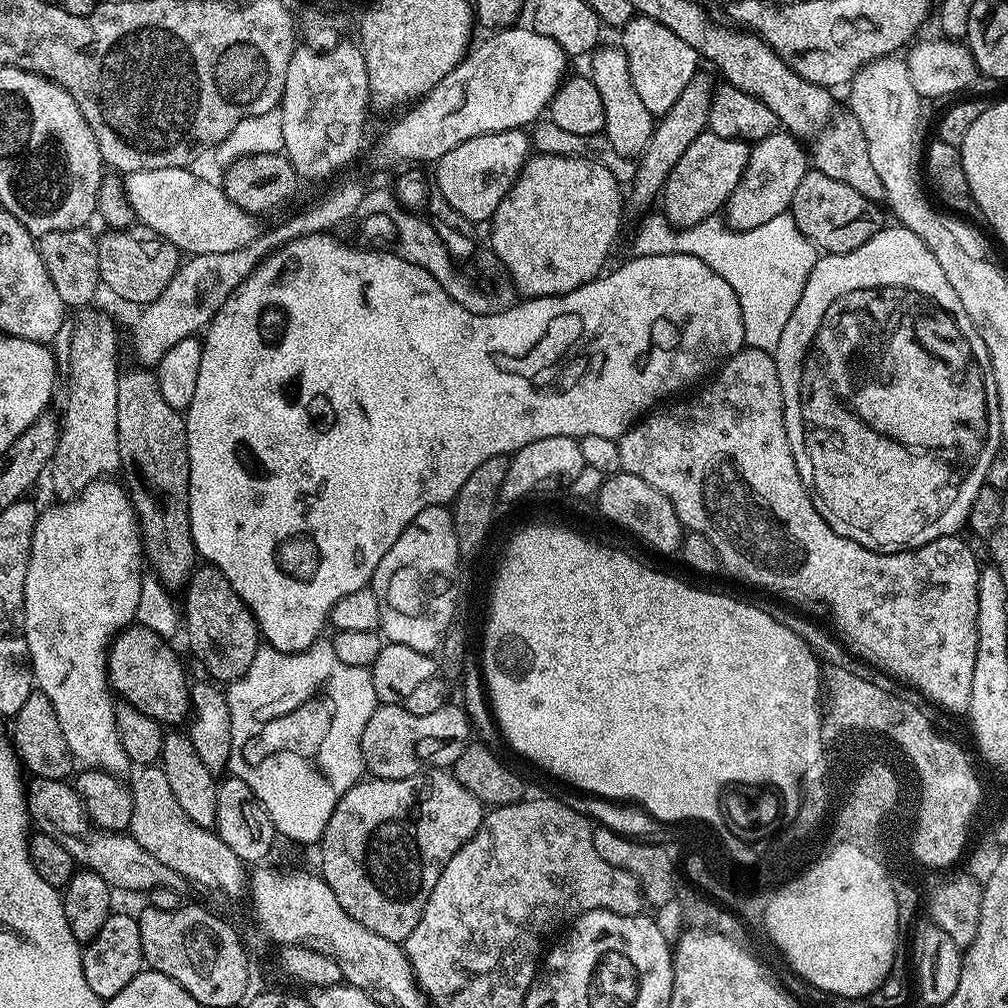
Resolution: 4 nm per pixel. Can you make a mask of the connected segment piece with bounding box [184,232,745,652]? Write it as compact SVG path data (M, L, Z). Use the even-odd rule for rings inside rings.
M319 232L282 245L275 252L271 252L262 263L257 264L256 269L232 291L230 298L226 298L226 302L216 312L212 323L203 333L204 349L202 350L202 366L198 369L198 387L194 390L194 402L190 402L184 416L188 461L190 462L190 530L194 538L197 557L201 561L207 562L211 567L217 568L228 579L232 589L238 593L242 602L246 602L246 606L252 611L263 643L279 652L305 652L312 643L321 639L323 632L320 631L323 630L324 624L326 628L326 621L334 602L338 602L338 598L346 598L346 594L354 594L354 590L369 587L378 562L382 562L382 554L386 554L386 550L390 550L390 546L394 546L394 542L398 542L402 530L406 530L406 526L410 526L410 522L414 522L414 518L423 508L429 508L435 504L451 505L462 489L462 485L466 482L466 478L488 458L494 458L495 455L511 457L513 452L522 450L522 446L530 446L530 442L538 442L538 438L558 438L559 436L579 438L594 434L601 438L619 441L620 437L649 410L655 409L661 402L680 394L675 394L675 392L680 392L683 388L690 387L691 384L697 383L696 385L699 385L701 383L699 380L703 376L705 378L711 377L725 360L729 360L733 354L745 347L742 310L738 306L738 298L734 294L734 290L730 290L730 282L726 282L726 278L714 274L714 270L710 270L710 266L706 266L706 262L702 262L685 252L658 254L657 256L633 255L632 260L626 261L621 268L614 269L612 273L609 271L607 274L601 274L596 279L586 282L561 296L524 298L519 301L521 304L516 304L513 308L504 306L490 313L489 316L479 316L470 310L466 310L458 302L454 302L454 298L450 298L450 294L446 294L446 290L442 290L439 282L422 266L415 264L411 258L404 257L403 260L402 257L395 256L392 252L384 252L388 250L369 250L367 247L364 247L365 249L351 248L350 245L343 244L342 241L335 240L334 237L335 235ZM267 308L281 308L284 311L284 333L281 334L280 340L274 341L273 344L264 337L264 332L260 329L260 319L263 318L264 311Z

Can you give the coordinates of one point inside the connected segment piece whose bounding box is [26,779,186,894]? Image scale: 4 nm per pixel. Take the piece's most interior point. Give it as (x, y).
(54, 806)

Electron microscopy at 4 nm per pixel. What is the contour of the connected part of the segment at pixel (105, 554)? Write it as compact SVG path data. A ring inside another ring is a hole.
M96 480L74 499L53 503L53 508L45 512L43 509L37 515L30 566L26 566L22 635L28 647L35 687L50 698L73 761L81 760L84 768L124 774L129 771L130 761L126 750L122 750L116 725L114 693L108 683L108 646L117 632L136 619L138 594L142 594L142 582L146 578L140 571L146 568L146 557L132 498L123 483L114 481Z

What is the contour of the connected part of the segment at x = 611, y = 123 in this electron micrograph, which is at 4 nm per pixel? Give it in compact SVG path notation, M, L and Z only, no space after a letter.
M619 46L604 47L597 47L590 56L590 61L592 60L590 78L594 86L598 86L598 94L602 94L602 110L606 110L603 135L607 136L610 146L614 146L618 154L636 158L650 142L654 117L650 110L646 110L642 98L638 98L638 90L634 90L634 82L630 79L630 62L624 49Z

